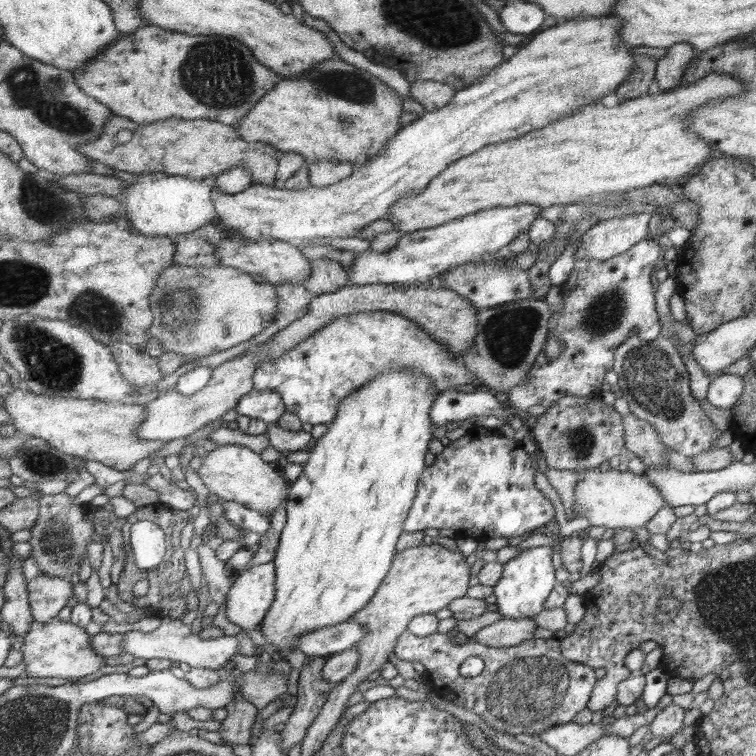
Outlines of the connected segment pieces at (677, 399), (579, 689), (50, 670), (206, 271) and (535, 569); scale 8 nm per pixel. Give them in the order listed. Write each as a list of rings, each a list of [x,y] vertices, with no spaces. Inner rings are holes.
[[[631,336],[616,348],[614,370],[619,376],[620,395],[628,401],[630,413],[652,424],[660,434],[659,442],[671,451],[680,452],[688,458],[694,457],[712,448],[716,435],[724,434],[715,428],[698,400],[692,396],[686,365],[670,339],[655,338],[652,341],[644,341],[638,336]]]
[[[412,631],[401,635],[394,654],[401,660],[418,662],[425,667],[426,679],[429,681],[431,691],[441,699],[472,710],[480,716],[492,729],[508,735],[538,735],[556,726],[568,725],[574,716],[584,710],[591,701],[591,695],[598,684],[594,667],[583,663],[571,662],[562,654],[562,642],[555,637],[526,640],[512,647],[495,648],[474,642],[473,637],[468,638],[465,644],[455,644],[454,638],[447,635],[433,633],[430,636],[420,637]],[[471,656],[480,657],[485,663],[482,674],[475,678],[464,678],[459,674],[459,667]]]
[[[54,618],[50,622],[32,621],[24,636],[21,652],[26,665],[25,675],[31,678],[64,678],[78,680],[106,666],[105,659],[91,648],[91,636],[76,623]]]
[[[175,260],[162,269],[150,302],[155,320],[148,328],[149,336],[160,342],[164,353],[176,352],[191,365],[202,356],[228,350],[258,336],[260,330],[276,321],[279,312],[273,284],[258,284],[251,274],[236,267],[192,267]]]
[[[556,545],[524,549],[503,566],[503,576],[493,586],[498,612],[506,619],[536,618],[536,614],[546,610],[544,601],[548,595],[561,584],[560,578],[556,578]]]

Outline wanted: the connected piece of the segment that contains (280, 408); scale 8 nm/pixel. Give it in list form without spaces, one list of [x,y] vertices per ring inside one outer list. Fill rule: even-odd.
[[[256,390],[244,395],[235,406],[236,412],[244,417],[256,418],[276,423],[286,412],[286,404],[278,392],[272,390]]]

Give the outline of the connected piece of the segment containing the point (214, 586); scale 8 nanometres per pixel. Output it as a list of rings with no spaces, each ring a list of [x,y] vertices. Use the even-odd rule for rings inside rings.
[[[206,542],[199,545],[196,550],[199,554],[203,578],[208,584],[209,598],[216,602],[218,606],[222,606],[227,601],[232,576],[226,574],[225,562],[216,557],[215,550],[212,550]]]

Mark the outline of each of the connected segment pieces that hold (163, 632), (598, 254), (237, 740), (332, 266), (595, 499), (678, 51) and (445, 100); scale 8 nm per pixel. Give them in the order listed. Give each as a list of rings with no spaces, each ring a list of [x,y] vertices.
[[[164,617],[160,626],[150,632],[144,633],[139,630],[126,631],[120,642],[119,648],[122,653],[130,654],[135,659],[166,658],[172,664],[186,663],[191,668],[206,668],[207,670],[219,670],[224,667],[231,656],[239,654],[239,641],[236,636],[222,636],[213,640],[203,640],[199,634],[192,634],[192,624],[184,624],[180,619]]]
[[[628,214],[596,223],[580,238],[576,259],[606,261],[647,239],[653,214]]]
[[[241,697],[226,704],[228,717],[221,721],[220,736],[232,746],[250,744],[251,729],[256,721],[258,709]]]
[[[328,258],[312,260],[310,270],[303,286],[315,296],[337,292],[350,284],[346,269],[338,261]]]
[[[608,467],[582,469],[579,472],[580,479],[575,488],[576,508],[580,510],[580,517],[587,518],[591,526],[605,526],[606,529],[646,526],[662,506],[668,505],[645,474],[618,472],[618,469]]]
[[[680,42],[667,48],[668,51],[657,61],[654,76],[654,89],[666,92],[678,86],[686,65],[692,61],[696,52],[690,43]]]
[[[418,80],[409,85],[412,99],[422,104],[425,111],[446,106],[456,94],[455,87],[440,82]]]

